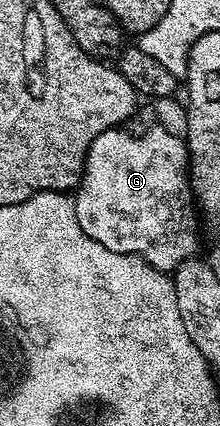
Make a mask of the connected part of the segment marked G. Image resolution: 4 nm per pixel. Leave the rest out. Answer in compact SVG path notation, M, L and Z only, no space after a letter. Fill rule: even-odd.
M158 126L140 136L130 136L125 130L110 128L89 146L87 161L83 167L83 180L73 196L77 210L77 222L89 238L113 250L117 254L140 256L158 272L174 273L181 262L192 259L199 248L201 224L197 219L197 205L191 190L187 145L182 139L169 134Z

